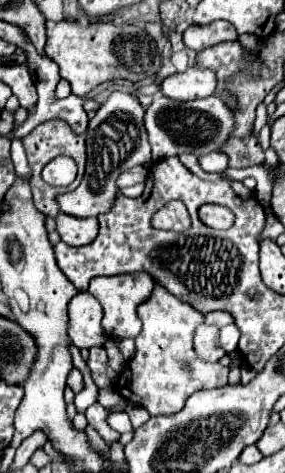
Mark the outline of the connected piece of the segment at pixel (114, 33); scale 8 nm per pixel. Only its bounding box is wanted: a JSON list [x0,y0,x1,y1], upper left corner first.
[44,20,160,96]

